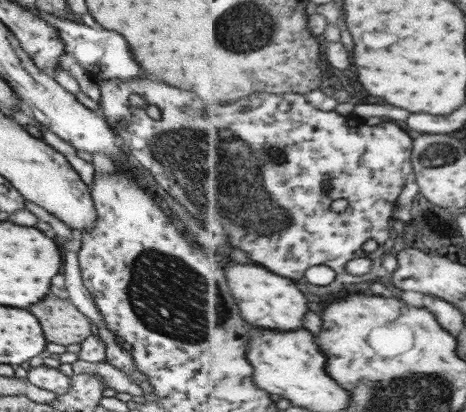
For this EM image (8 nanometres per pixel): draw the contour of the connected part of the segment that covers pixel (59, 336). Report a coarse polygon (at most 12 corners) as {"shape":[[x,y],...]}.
{"shape":[[48,294],[28,312],[48,343],[80,344],[95,332],[66,296]]}

